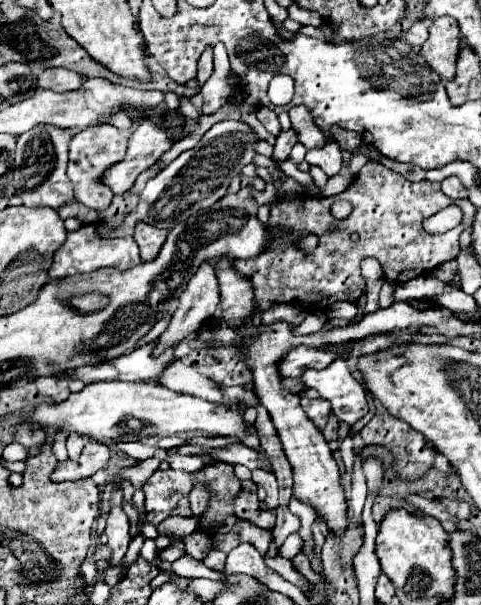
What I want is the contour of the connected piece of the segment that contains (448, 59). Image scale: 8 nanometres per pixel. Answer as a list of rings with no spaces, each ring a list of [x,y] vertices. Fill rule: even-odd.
[[[443,16],[433,20],[429,28],[429,38],[419,50],[419,54],[441,76],[443,82],[455,78],[455,58],[457,58],[459,40],[461,36],[459,36],[457,20]]]

